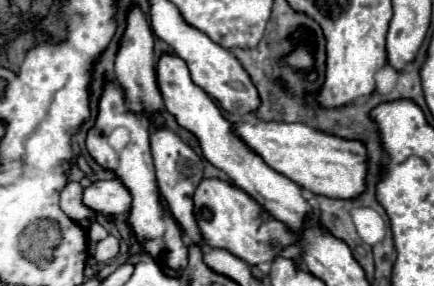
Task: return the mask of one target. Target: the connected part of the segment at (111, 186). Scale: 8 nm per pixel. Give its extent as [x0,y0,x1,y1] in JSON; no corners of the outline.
[82,181,130,215]

